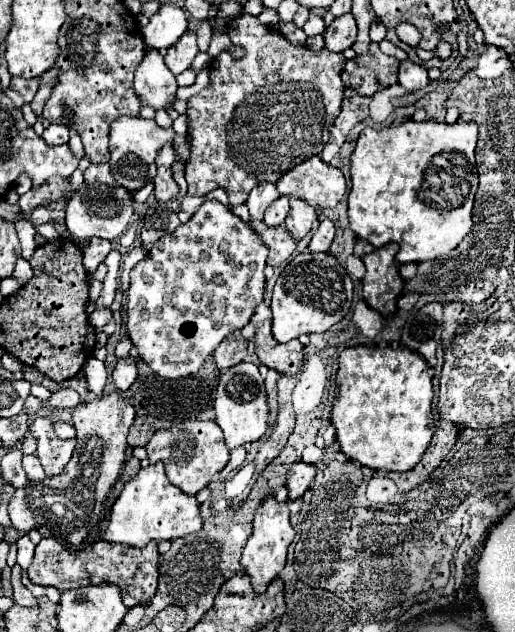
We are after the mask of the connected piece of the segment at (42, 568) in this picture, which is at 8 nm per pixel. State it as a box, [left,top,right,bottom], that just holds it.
[28,538,158,608]

